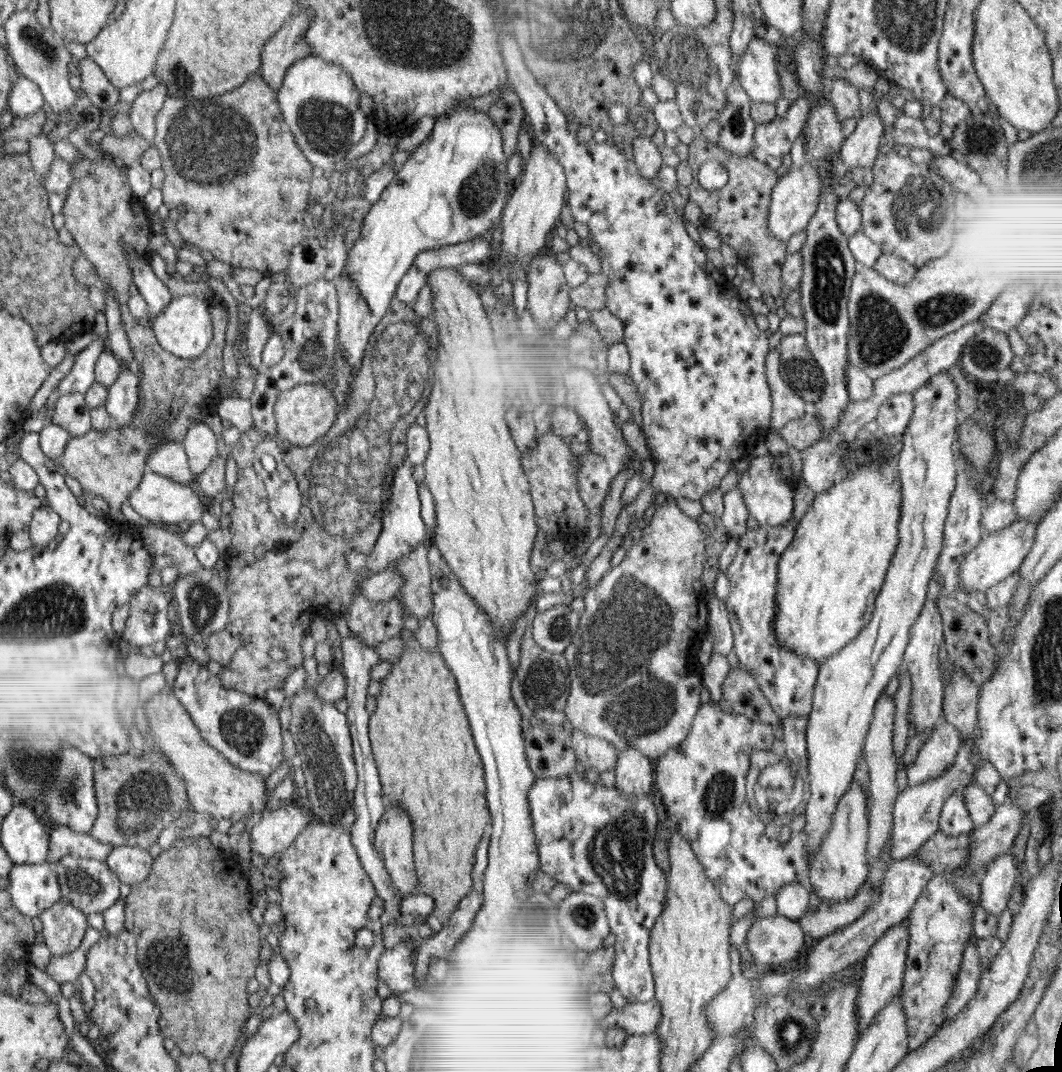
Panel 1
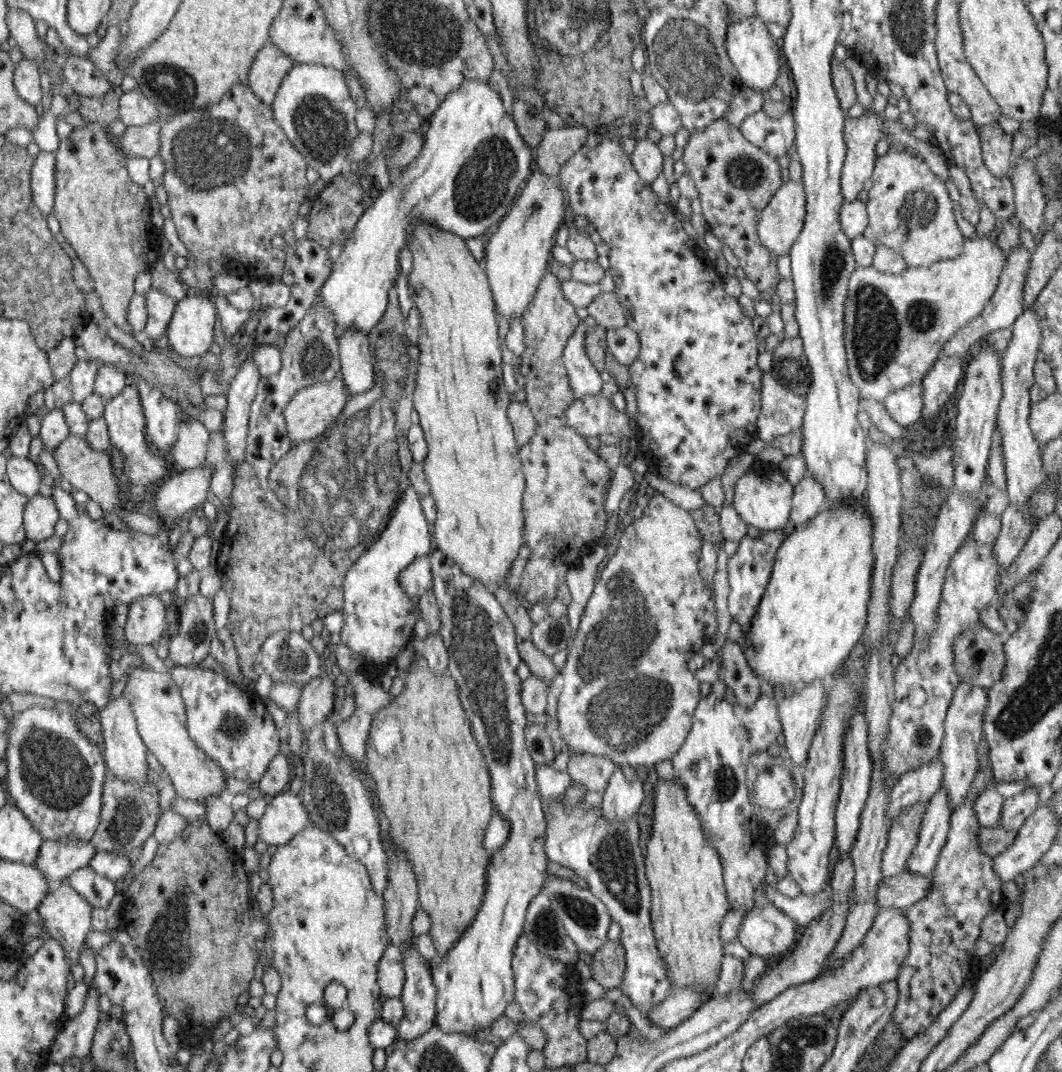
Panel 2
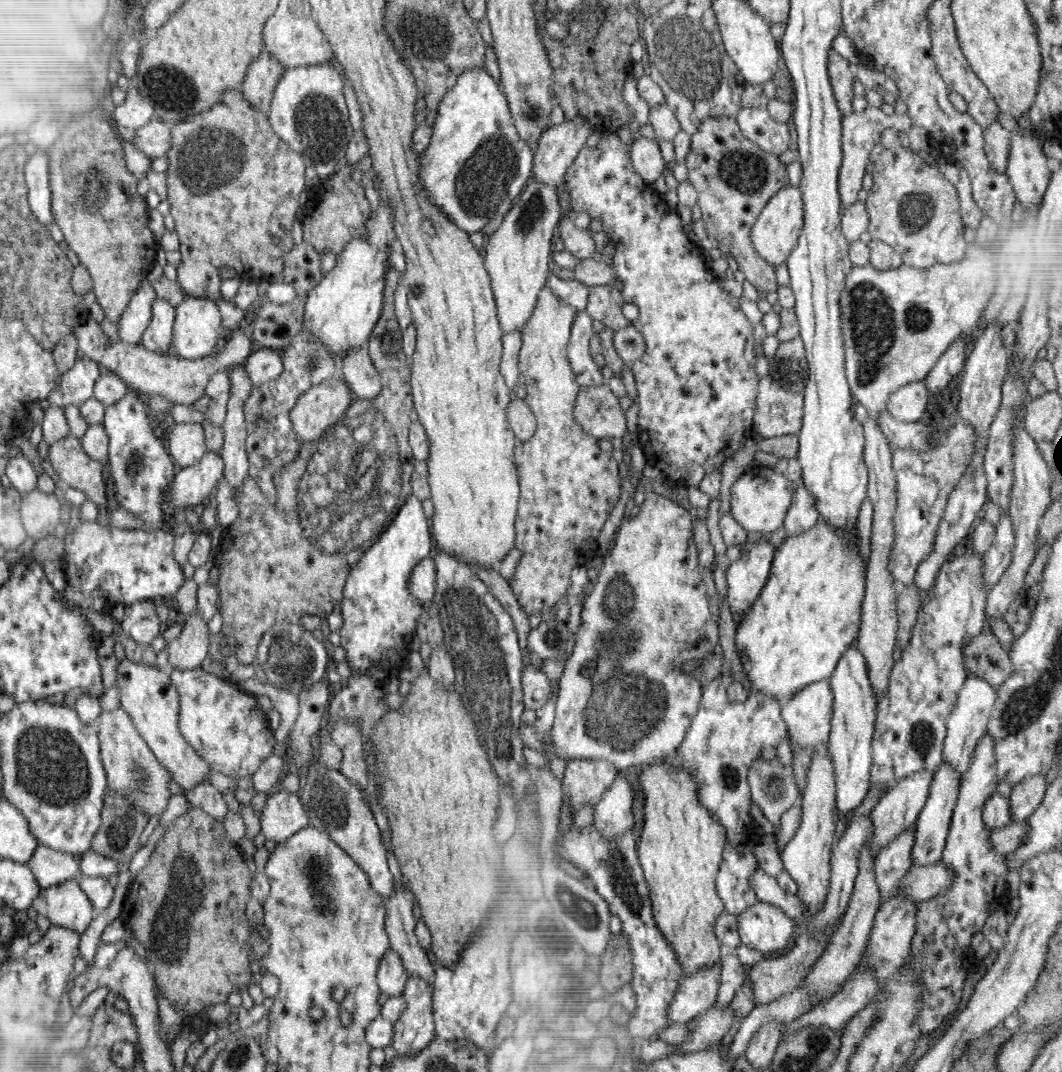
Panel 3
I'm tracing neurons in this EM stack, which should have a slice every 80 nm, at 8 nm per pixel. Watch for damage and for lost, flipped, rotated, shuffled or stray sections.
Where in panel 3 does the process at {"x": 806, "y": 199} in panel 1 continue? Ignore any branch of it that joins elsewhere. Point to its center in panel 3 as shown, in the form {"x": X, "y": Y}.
{"x": 777, "y": 231}

